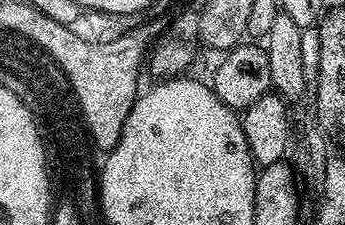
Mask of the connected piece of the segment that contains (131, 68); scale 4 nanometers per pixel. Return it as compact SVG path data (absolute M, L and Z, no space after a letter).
M60 18L53 25L59 26L61 33L49 33L49 49L73 77L77 96L80 103L84 103L87 125L93 128L93 135L102 145L102 152L111 152L115 145L119 145L123 125L139 94L137 82L141 79L141 62L145 59L146 44L134 40L132 34L121 35L109 42L96 42L84 34L76 35L72 26Z

